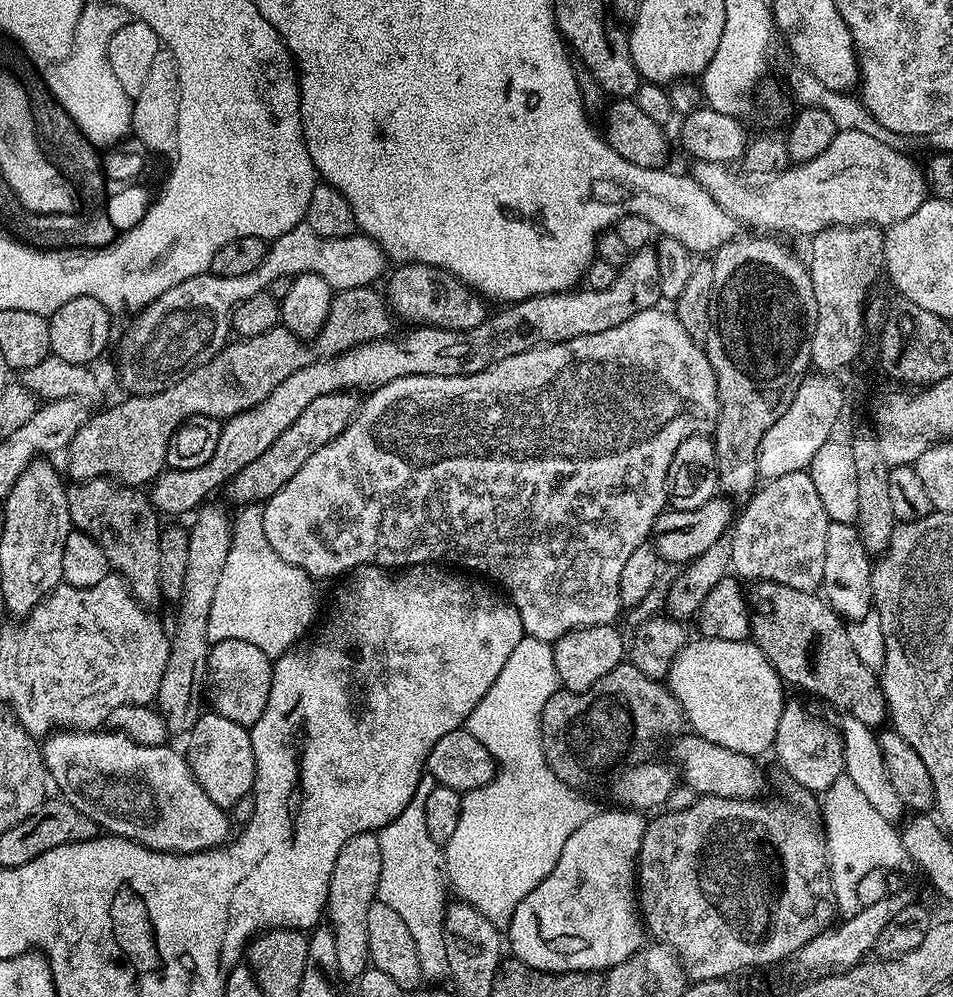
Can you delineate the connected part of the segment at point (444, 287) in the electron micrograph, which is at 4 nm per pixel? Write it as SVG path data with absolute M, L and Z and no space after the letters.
M401 263L387 277L388 307L397 317L405 316L416 326L445 328L446 330L470 330L490 315L485 297L468 284L463 284L453 272L435 268L429 264Z

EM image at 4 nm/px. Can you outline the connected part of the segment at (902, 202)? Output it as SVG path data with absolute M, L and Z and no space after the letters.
M846 129L837 131L834 142L830 142L830 146L826 146L818 158L793 163L785 172L769 180L750 182L739 171L728 172L730 168L727 163L702 160L692 164L691 179L705 188L710 198L714 198L714 202L718 202L718 206L722 206L722 210L729 212L741 225L750 224L754 227L751 229L763 230L768 234L797 232L800 236L811 238L824 228L858 224L870 224L887 230L891 224L902 222L902 218L910 218L910 214L914 214L914 210L918 210L918 206L922 206L930 196L925 169L921 165L919 168L900 150L861 130Z

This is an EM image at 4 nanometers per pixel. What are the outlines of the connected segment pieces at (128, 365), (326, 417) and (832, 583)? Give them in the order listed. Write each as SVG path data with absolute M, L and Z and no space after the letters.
M306 226L290 229L286 234L276 237L275 240L271 241L268 246L268 253L266 258L262 262L262 266L258 266L258 270L250 270L250 274L242 274L242 278L222 278L221 276L214 276L211 274L205 274L203 276L195 276L194 278L186 278L186 282L182 282L178 286L170 286L170 290L166 290L156 300L152 300L148 304L144 305L143 308L139 309L136 321L132 324L132 329L128 332L128 337L120 344L120 380L124 383L125 393L134 396L145 396L146 394L154 394L155 392L161 392L166 390L174 382L181 380L186 374L190 374L200 364L205 364L210 358L214 358L223 349L225 344L229 343L230 340L230 329L232 326L232 310L236 305L243 302L246 298L250 298L254 294L268 290L271 286L271 282L274 278L285 277L286 275L292 275L294 277L301 276L303 272L306 274L318 274L318 278L323 278L329 286L336 292L345 292L351 288L366 288L375 285L376 279L380 275L383 277L384 264L386 265L386 257L383 250L378 246L378 242L374 242L368 236L363 234L357 234L354 236L347 236L346 238L322 238L318 234L314 234L314 230L310 230Z
M350 392L322 394L322 398L314 398L314 402L310 402L310 406L306 406L306 410L298 414L298 418L294 418L294 426L290 426L290 430L283 434L278 434L278 442L274 442L274 446L270 446L266 454L254 458L250 466L243 468L233 480L228 481L226 493L228 492L229 498L236 506L267 502L275 492L282 490L286 482L290 482L290 478L294 478L294 474L298 474L298 470L302 470L306 458L310 458L314 450L322 450L322 446L334 442L334 438L338 438L338 434L346 430L348 423L356 416L356 398Z
M831 522L826 535L825 576L822 595L828 605L845 621L866 618L873 611L872 565L873 557L866 550L855 524Z

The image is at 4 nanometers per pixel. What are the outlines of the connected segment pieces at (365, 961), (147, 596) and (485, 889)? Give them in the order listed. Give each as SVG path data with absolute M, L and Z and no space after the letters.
M376 832L354 834L338 850L338 862L334 862L334 870L330 874L326 920L334 930L334 947L338 953L339 979L359 981L366 972L370 961L368 943L370 934L366 931L366 921L370 906L377 900L379 890L379 874L382 872L382 848Z
M107 478L102 480L81 480L67 485L66 506L70 510L72 527L75 531L85 532L102 546L108 559L108 567L128 584L133 598L145 606L161 603L160 582L158 580L158 546L162 531L161 517L152 506L147 495L140 488L130 488L126 484L117 484Z
M525 636L518 646L514 646L510 658L506 658L506 666L502 666L498 678L494 678L494 686L486 690L482 702L474 706L468 715L466 730L490 750L490 754L498 765L494 779L486 786L475 788L462 796L462 814L458 814L458 830L454 830L450 842L443 845L444 862L447 868L447 883L455 895L474 906L490 922L497 926L507 925L511 920L518 902L530 894L554 870L558 858L562 854L562 846L566 846L566 838L582 826L589 816L593 815L581 793L565 784L546 762L544 743L540 737L540 719L544 713L546 702L561 687L558 670L554 666L552 644L533 636Z

